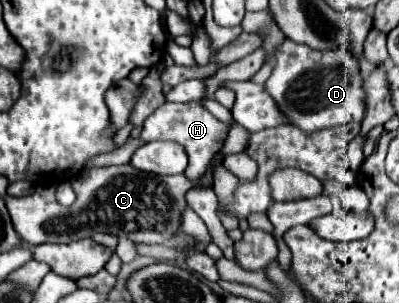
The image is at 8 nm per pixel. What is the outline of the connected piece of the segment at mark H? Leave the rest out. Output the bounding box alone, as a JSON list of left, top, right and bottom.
[139,102,229,180]

